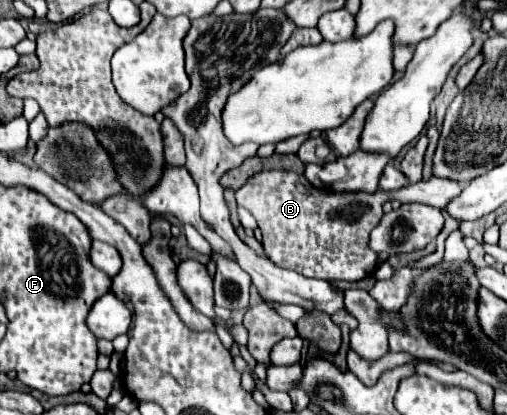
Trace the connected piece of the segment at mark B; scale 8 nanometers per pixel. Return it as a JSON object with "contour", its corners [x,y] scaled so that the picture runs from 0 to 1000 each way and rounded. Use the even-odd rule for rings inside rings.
{"contour":[[[535,407],[487,431],[467,460],[467,494],[483,499],[503,523],[519,566],[515,590],[542,639],[617,672],[708,677],[732,667],[744,639],[748,614],[728,600],[728,561],[751,533],[759,484],[830,489],[870,504],[905,465],[909,441],[870,427],[807,443],[779,460],[641,460],[613,451],[598,422]]]}

